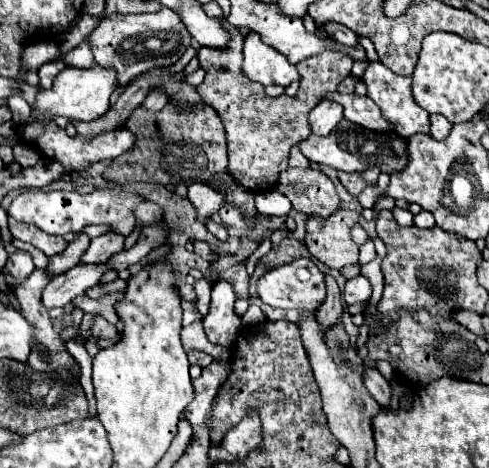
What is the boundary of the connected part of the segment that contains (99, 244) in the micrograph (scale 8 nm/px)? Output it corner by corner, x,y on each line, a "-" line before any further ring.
106,233
106,235
96,237
96,239
90,241
90,247
82,255
80,263
104,263
112,255
120,253
122,249
124,249
124,237
114,235
114,233

